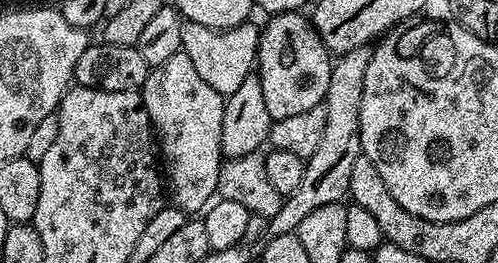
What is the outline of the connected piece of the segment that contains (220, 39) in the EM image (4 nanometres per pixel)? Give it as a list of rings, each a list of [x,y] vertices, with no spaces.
[[[248,19],[242,25],[232,29],[214,29],[205,27],[205,23],[184,20],[181,27],[181,52],[189,55],[194,69],[201,74],[201,79],[205,79],[205,83],[209,83],[209,87],[213,87],[213,91],[229,95],[233,91],[237,91],[237,87],[241,87],[241,83],[245,83],[247,77],[252,76],[259,60],[259,35],[261,32],[260,26],[258,24],[255,26],[253,22],[254,20]]]

